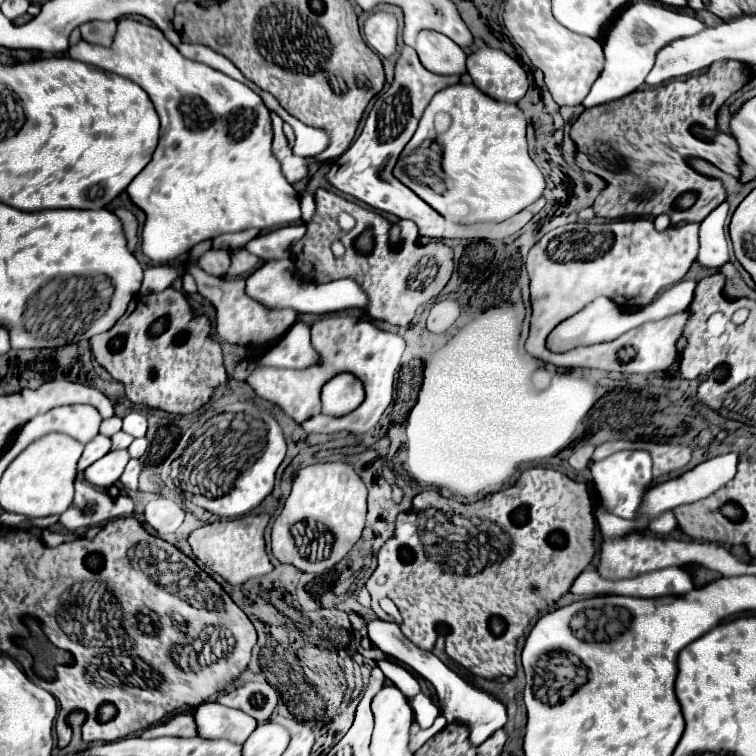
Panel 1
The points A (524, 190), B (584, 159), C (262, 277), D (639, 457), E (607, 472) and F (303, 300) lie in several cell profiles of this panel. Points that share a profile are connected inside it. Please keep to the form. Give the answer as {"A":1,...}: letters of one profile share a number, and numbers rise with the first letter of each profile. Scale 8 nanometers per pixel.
{"A":1,"B":2,"C":3,"D":4,"E":4,"F":3}

